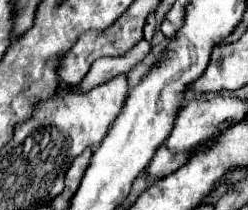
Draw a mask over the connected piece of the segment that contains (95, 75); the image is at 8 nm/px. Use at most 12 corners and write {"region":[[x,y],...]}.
{"region":[[144,39],[118,59],[98,59],[76,93],[128,73],[150,51]]}

